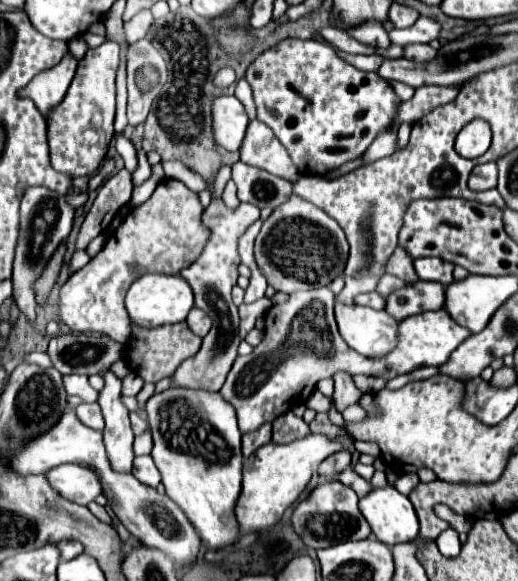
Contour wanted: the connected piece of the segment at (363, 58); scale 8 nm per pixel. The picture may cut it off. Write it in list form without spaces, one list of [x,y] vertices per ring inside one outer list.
[[[333,47],[333,51],[347,63],[351,63],[355,69],[359,71],[377,71],[377,63],[381,63],[381,57],[373,57],[373,55],[351,55],[345,51],[339,51],[337,47]]]

